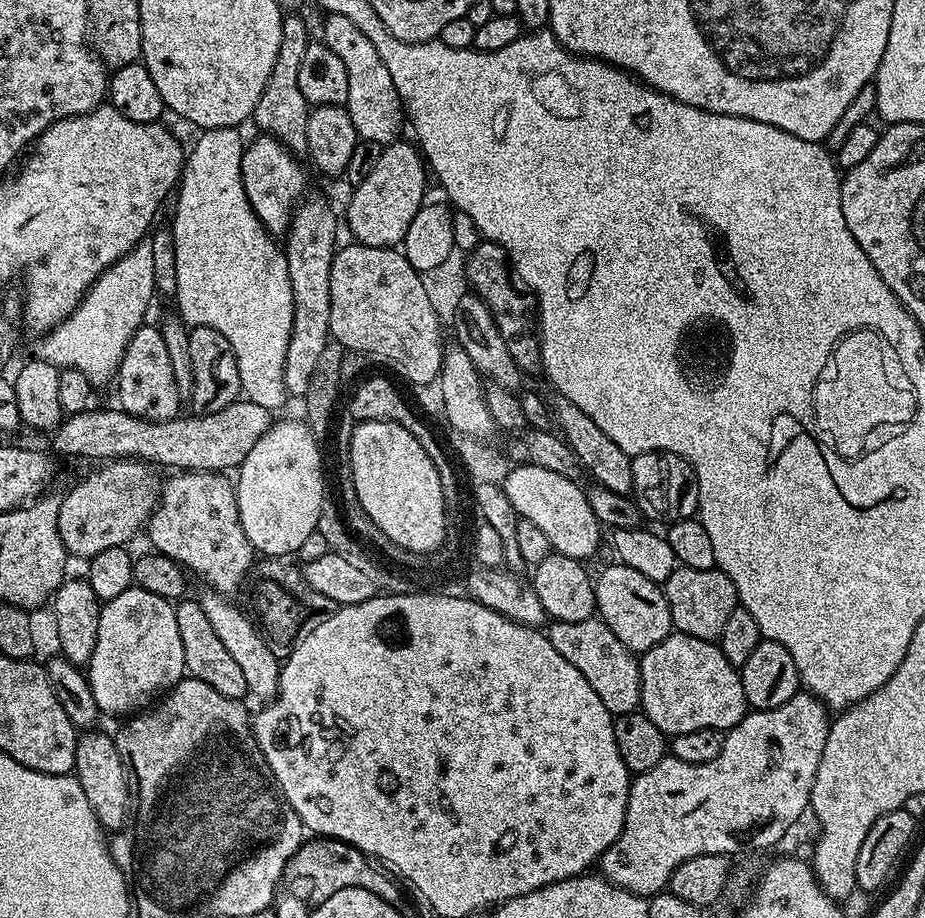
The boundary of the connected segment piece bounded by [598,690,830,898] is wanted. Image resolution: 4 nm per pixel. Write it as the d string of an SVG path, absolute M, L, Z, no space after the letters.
M801 690L794 694L794 698L790 698L790 702L782 702L782 706L752 710L745 714L733 728L729 728L724 732L724 745L718 754L718 758L714 758L710 762L691 764L690 762L682 762L677 756L668 754L665 755L662 762L658 762L658 766L650 766L650 770L639 773L631 781L628 790L628 805L626 806L626 818L624 819L622 834L600 855L598 861L599 871L604 879L609 880L611 884L624 888L628 892L632 892L636 896L651 898L657 892L663 892L669 887L671 875L687 859L704 854L731 857L732 852L748 852L751 848L774 847L799 822L800 815L809 811L812 803L814 774L818 774L818 762L822 762L822 750L826 750L829 723L829 709L825 708L822 701L817 700L811 692Z

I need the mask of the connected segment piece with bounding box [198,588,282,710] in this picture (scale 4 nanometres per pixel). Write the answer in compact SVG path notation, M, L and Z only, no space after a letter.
M211 588L203 589L203 593L198 596L202 610L206 618L210 621L210 626L214 629L214 634L222 641L222 646L233 655L234 662L241 669L245 676L247 694L244 699L245 707L250 710L259 710L265 704L275 699L275 694L279 688L281 661L269 649L268 643L263 635L244 616L243 612L230 602L230 598Z

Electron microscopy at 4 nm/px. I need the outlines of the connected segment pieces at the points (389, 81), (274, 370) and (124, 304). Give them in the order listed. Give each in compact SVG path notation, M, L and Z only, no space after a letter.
M329 13L325 19L327 20L322 30L321 39L330 50L333 50L334 54L341 59L342 64L346 67L349 89L345 108L350 114L350 120L354 124L357 137L366 141L378 142L385 146L391 144L401 137L403 133L401 130L406 126L406 117L400 95L394 87L394 80L390 75L390 70L387 69L386 64L379 57L378 50L371 45L371 41L367 40L366 34L362 34L354 22L336 13Z
M205 128L199 133L193 148L189 147L184 161L184 171L180 177L178 191L175 193L176 213L172 216L170 231L174 238L174 250L176 251L176 295L175 303L180 303L178 315L185 324L189 326L199 326L202 328L213 328L230 342L234 350L234 358L238 362L238 378L240 379L241 393L252 403L264 406L271 410L277 410L286 401L284 391L284 363L286 362L286 346L290 342L290 330L292 329L292 315L294 306L292 305L292 291L290 290L290 274L288 273L288 263L284 257L281 247L277 241L263 228L260 219L254 214L250 202L246 198L246 190L242 186L240 171L242 170L242 154L246 143L245 137L240 137L241 129L235 128Z
M145 238L140 240L118 262L114 262L101 276L88 288L88 292L80 299L76 309L55 328L43 333L36 344L35 355L42 360L49 360L55 368L76 368L89 379L93 386L99 386L113 379L117 373L126 346L130 338L145 323L144 315L148 312L148 303L154 297L154 254L152 241Z

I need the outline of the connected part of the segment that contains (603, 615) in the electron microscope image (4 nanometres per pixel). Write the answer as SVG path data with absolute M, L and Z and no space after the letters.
M612 562L609 568L595 577L596 610L599 619L603 620L610 630L614 630L614 638L622 642L634 654L650 651L658 642L672 635L674 629L670 618L670 606L664 597L664 589L650 578L638 574L638 570L630 570L630 566Z

